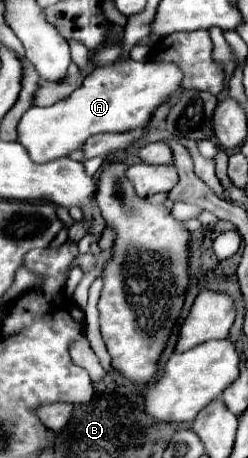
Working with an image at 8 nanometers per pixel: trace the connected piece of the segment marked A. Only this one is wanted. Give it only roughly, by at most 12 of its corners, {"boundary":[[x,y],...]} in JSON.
{"boundary":[[173,63],[95,67],[69,99],[31,107],[17,143],[69,157],[143,129],[181,83]]}

